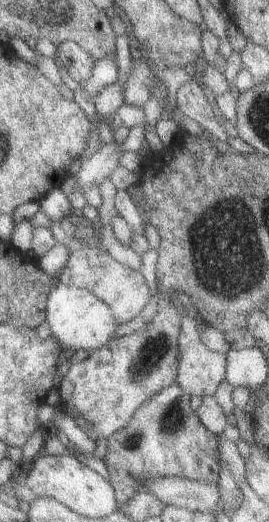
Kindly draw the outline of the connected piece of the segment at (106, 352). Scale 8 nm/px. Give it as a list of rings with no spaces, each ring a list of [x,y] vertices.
[[[158,290],[156,298],[156,312],[141,331],[112,337],[97,349],[68,353],[70,366],[57,388],[60,396],[57,408],[94,442],[98,438],[107,439],[122,428],[144,401],[175,382],[180,315]]]

